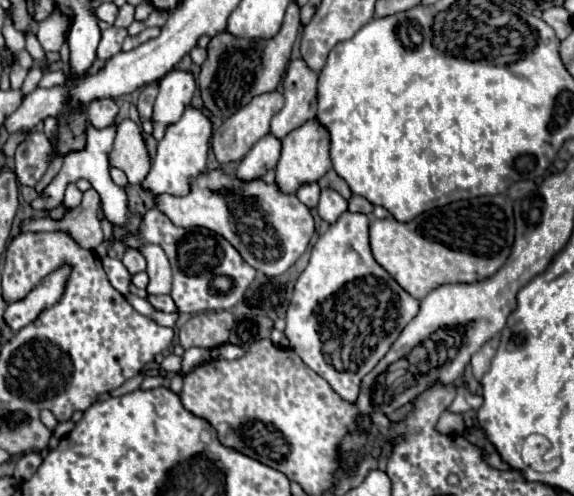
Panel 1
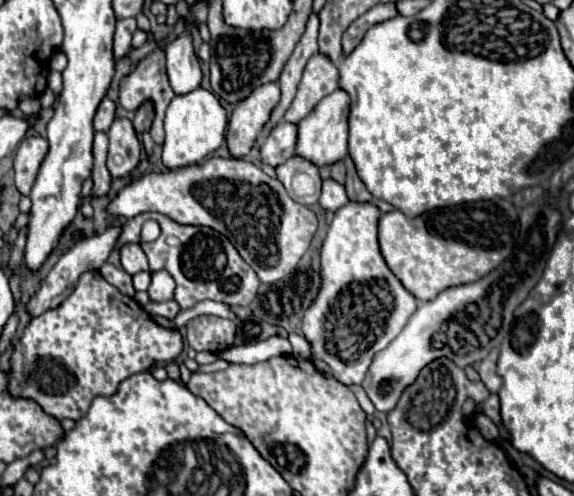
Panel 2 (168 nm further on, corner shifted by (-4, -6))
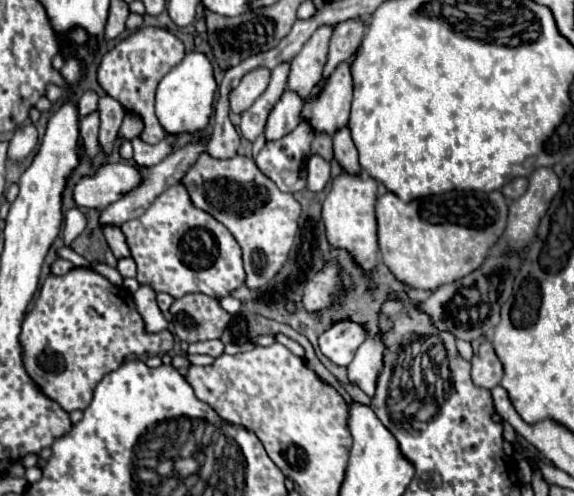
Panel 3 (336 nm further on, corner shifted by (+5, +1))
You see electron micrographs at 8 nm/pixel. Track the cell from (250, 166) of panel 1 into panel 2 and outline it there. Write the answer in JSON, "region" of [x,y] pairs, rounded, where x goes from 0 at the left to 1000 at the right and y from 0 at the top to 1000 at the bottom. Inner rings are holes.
{"region":[[[488,246],[474,258],[474,266],[453,290],[453,327],[481,339],[495,331],[516,294],[516,250]]]}

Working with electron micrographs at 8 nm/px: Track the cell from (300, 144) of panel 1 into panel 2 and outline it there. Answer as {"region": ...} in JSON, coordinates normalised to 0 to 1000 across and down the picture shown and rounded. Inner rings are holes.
{"region":[[[592,177],[568,194],[544,226],[519,250],[519,282],[516,282],[516,315],[526,315],[530,323],[540,323],[547,335],[561,339],[568,331],[585,331],[603,319],[606,302],[606,222],[610,222],[610,198]]]}

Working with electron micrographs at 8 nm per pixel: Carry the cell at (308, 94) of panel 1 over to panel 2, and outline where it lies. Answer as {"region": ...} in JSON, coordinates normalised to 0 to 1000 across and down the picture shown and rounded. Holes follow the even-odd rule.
{"region":[[[547,109],[526,149],[526,161],[519,169],[519,190],[505,218],[495,230],[498,246],[519,250],[526,238],[533,238],[547,214],[582,185],[589,177],[589,141],[585,133],[561,109]]]}

